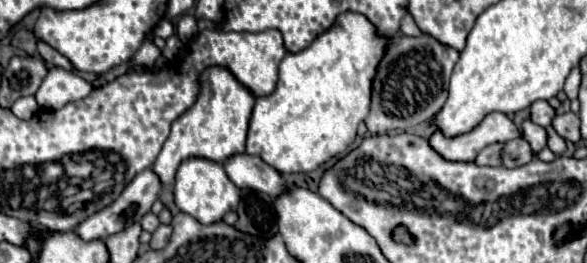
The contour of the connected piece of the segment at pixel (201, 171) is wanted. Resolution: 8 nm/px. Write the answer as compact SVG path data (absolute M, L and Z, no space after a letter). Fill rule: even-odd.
M187 159L181 163L177 177L175 177L175 205L193 215L199 223L211 225L223 219L227 211L235 211L239 203L239 189L233 185L233 181L227 177L221 163L209 161L209 159Z

